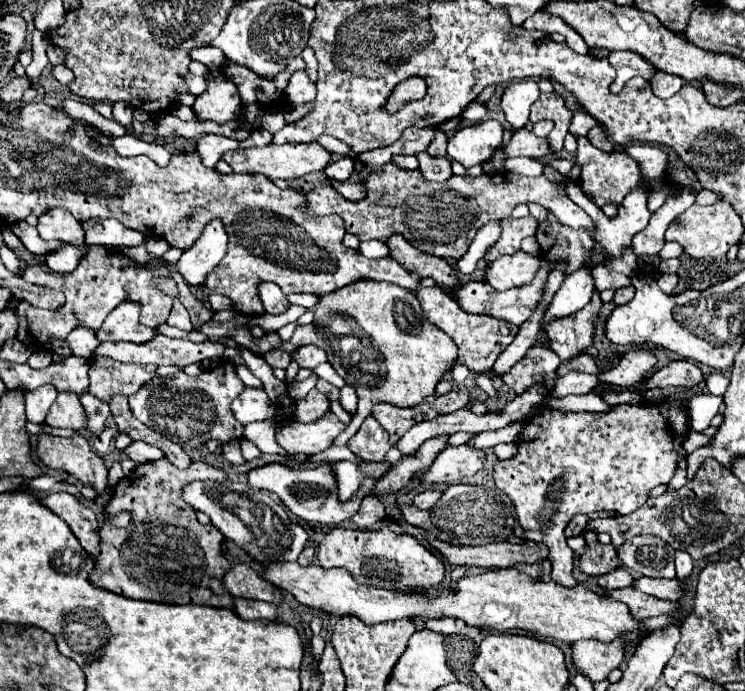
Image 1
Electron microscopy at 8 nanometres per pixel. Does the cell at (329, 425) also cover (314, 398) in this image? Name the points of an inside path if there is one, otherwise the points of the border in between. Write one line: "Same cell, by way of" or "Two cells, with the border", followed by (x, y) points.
Two cells, with the border (290, 420), (300, 421), (303, 423), (312, 423), (315, 422), (317, 419), (322, 418), (323, 415), (326, 415), (330, 412)

